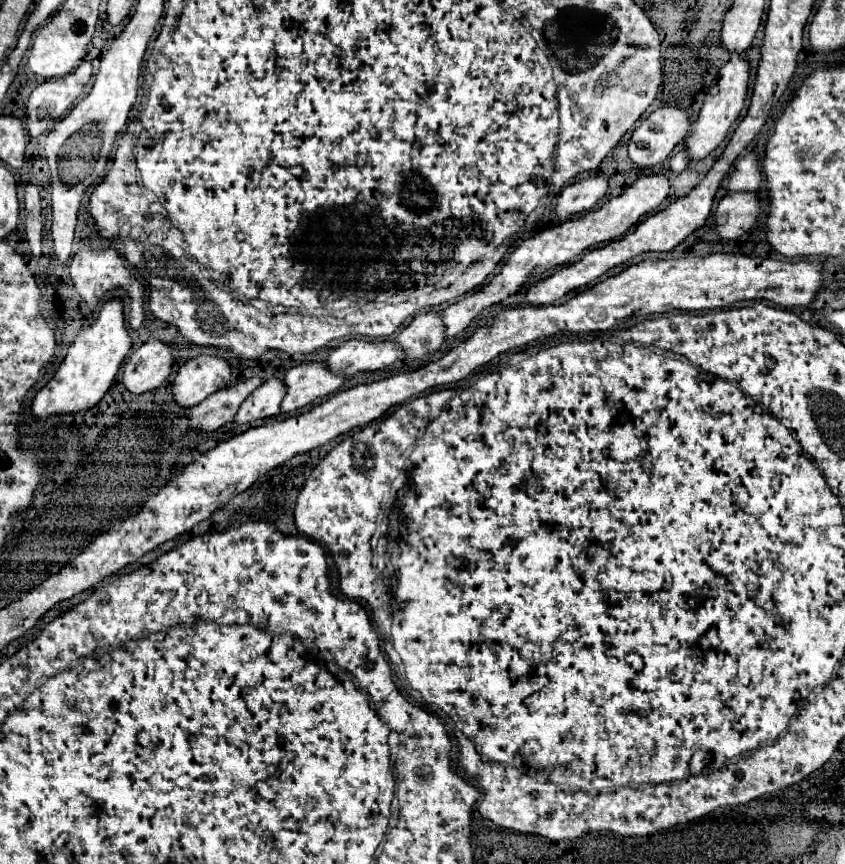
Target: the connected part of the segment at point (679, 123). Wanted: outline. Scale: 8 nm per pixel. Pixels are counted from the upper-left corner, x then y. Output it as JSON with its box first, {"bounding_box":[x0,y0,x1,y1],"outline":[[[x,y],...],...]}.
{"bounding_box":[628,107,690,167],"outline":[[[662,107],[650,113],[632,133],[628,155],[638,167],[664,163],[676,145],[690,133],[690,115],[680,107]]]}

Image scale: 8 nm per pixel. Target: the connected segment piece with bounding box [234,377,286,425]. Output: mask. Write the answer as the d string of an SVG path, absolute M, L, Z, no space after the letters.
M268 379L264 381L250 397L246 397L246 401L240 405L238 413L236 413L236 423L238 425L252 425L258 419L268 419L268 417L276 417L280 413L280 403L286 395L286 387L282 379Z

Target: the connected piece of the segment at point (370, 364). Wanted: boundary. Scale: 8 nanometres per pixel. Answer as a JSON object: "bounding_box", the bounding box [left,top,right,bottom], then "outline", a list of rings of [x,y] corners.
{"bounding_box":[326,339,404,375],"outline":[[[348,339],[344,345],[334,349],[326,363],[334,373],[354,375],[358,371],[376,371],[392,365],[404,357],[404,349],[394,339],[386,341],[364,341]]]}

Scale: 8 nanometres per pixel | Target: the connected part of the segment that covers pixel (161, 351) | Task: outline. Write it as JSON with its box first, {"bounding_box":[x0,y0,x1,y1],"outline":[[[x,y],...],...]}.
{"bounding_box":[122,341,174,395],"outline":[[[146,341],[142,343],[126,361],[122,383],[128,391],[140,395],[160,387],[174,363],[174,349],[162,341]]]}

